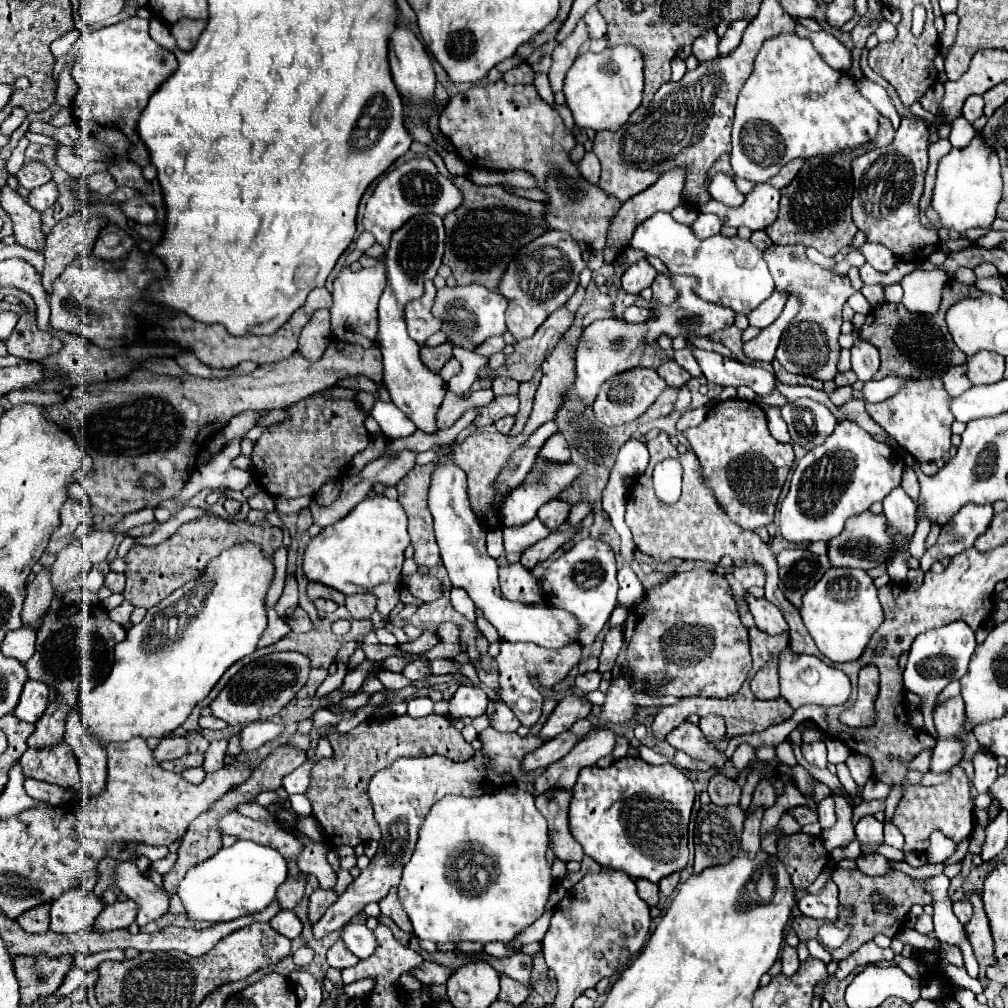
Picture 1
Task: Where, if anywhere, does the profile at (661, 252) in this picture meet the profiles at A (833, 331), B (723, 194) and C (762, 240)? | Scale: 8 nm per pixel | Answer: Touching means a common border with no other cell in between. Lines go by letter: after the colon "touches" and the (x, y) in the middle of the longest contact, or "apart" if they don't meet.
A: touches (768, 270)
B: apart
C: touches (755, 245)

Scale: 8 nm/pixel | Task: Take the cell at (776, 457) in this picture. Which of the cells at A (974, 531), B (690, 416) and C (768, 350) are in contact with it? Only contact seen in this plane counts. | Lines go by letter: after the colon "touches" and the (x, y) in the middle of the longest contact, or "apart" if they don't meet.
A: apart
B: touches (699, 423)
C: apart

